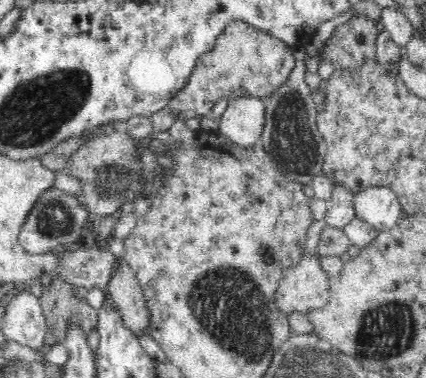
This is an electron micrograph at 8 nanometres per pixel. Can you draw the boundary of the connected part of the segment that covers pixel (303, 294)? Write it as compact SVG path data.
M304 253L297 268L283 273L274 296L275 307L286 315L307 314L329 301L329 276L320 267L318 254Z

